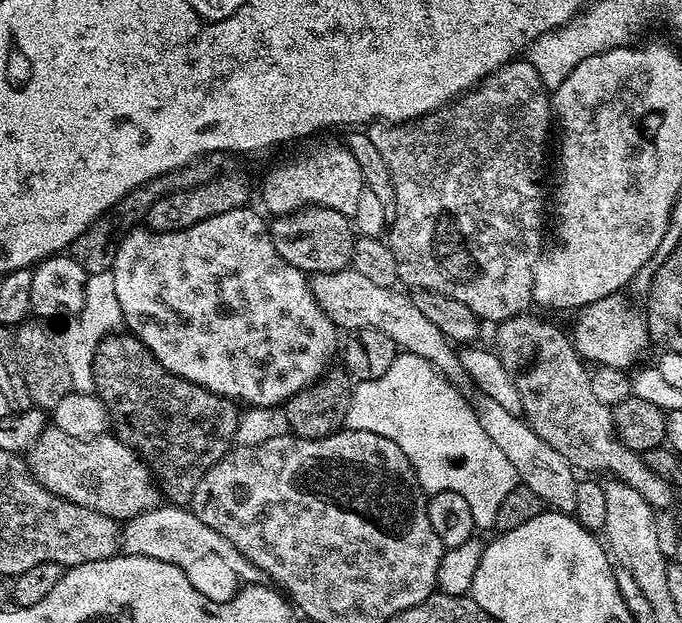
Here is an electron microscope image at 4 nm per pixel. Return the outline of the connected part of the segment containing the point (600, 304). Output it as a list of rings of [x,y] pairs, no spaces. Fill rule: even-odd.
[[[622,294],[607,296],[599,299],[598,302],[590,303],[586,307],[577,311],[576,324],[572,329],[572,340],[581,359],[595,365],[608,367],[618,367],[625,370],[631,369],[631,365],[636,363],[650,346],[648,335],[648,325],[645,317],[634,310],[633,306],[623,297]]]

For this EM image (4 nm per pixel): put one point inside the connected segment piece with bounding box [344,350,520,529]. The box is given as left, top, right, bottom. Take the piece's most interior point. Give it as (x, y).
(424, 414)

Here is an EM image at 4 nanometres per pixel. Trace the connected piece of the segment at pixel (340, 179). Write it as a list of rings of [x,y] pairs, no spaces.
[[[316,144],[309,152],[270,169],[260,188],[260,200],[264,203],[263,211],[272,212],[273,217],[317,204],[320,208],[338,210],[342,215],[352,218],[358,207],[358,194],[365,186],[364,172],[350,149],[340,144]]]

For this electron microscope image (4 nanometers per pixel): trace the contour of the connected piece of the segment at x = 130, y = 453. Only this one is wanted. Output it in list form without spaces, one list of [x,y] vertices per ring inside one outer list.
[[[48,426],[36,439],[34,446],[28,449],[26,463],[32,471],[32,477],[46,490],[50,490],[63,500],[69,500],[78,506],[86,506],[86,510],[106,514],[111,520],[117,522],[130,521],[138,514],[157,507],[158,504],[158,489],[147,464],[137,456],[133,448],[123,444],[114,434],[96,436],[93,440],[83,440],[66,434],[58,427]]]

